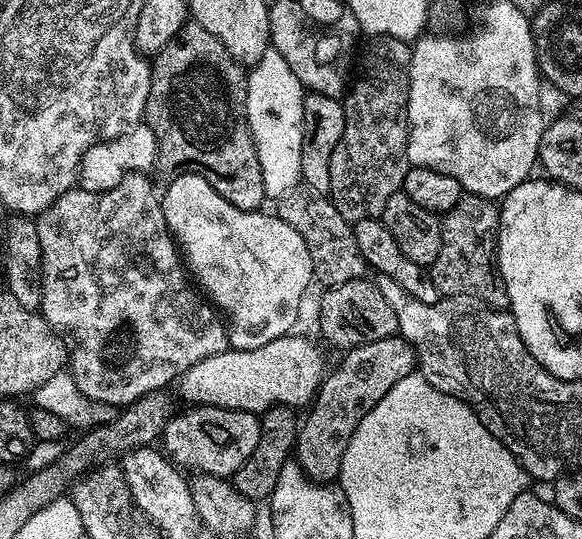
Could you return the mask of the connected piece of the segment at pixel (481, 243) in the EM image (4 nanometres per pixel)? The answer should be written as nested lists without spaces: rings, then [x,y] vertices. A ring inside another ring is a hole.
[[[464,194],[460,198],[460,202],[456,202],[454,209],[441,217],[442,245],[440,246],[440,254],[436,254],[436,262],[429,265],[428,271],[436,290],[443,297],[461,298],[495,310],[509,309],[508,290],[498,272],[496,237],[499,211],[499,205],[495,201],[485,200],[483,196]]]

